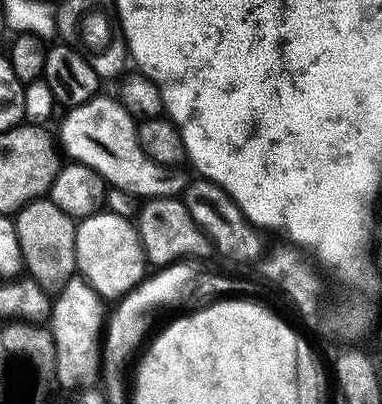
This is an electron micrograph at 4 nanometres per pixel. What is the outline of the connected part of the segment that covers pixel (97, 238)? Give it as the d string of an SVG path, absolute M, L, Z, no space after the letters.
M109 211L93 213L77 222L76 263L82 280L103 297L121 299L148 276L148 262L135 222Z

